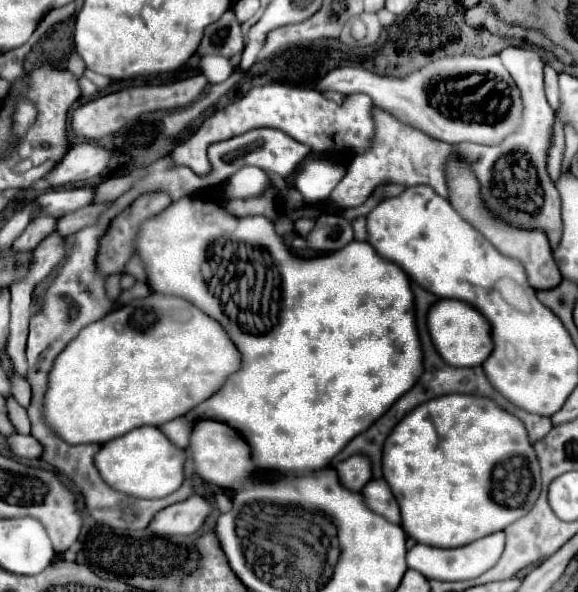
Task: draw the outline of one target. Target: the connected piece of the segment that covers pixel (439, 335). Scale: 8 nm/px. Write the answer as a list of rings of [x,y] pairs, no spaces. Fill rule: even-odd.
[[[455,299],[437,301],[437,307],[433,307],[433,311],[429,311],[427,315],[427,331],[431,335],[435,351],[451,367],[477,367],[493,349],[489,323],[485,321],[485,317],[469,303],[461,303]]]

